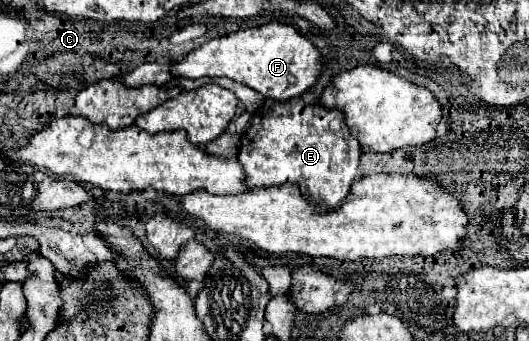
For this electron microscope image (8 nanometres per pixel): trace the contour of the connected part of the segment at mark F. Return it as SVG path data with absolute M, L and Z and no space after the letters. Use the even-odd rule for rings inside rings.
M268 22L264 26L246 28L228 36L212 38L200 48L188 52L182 62L172 64L170 74L174 78L202 78L202 76L226 76L234 82L242 82L248 88L260 92L264 98L288 100L304 94L320 74L320 52L310 40L298 34L292 26L282 22Z

